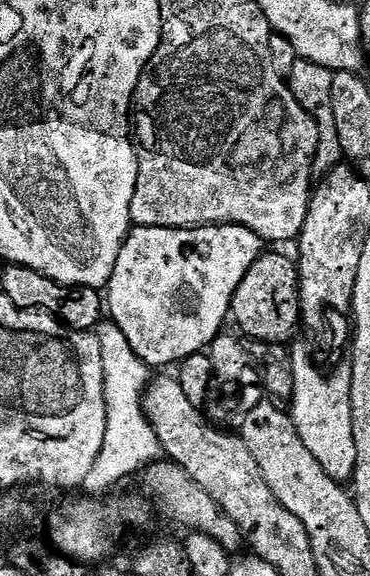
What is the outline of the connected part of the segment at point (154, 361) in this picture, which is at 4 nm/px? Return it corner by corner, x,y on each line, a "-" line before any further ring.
218,224
216,226
195,226
191,230
163,228
162,226
133,226
129,231
129,235
125,238
123,248
119,252
119,260
115,260
115,272
111,276
107,287
107,310
111,315
111,321
121,329
123,336
127,336
127,344
131,344
133,351
150,368
169,366
172,362
174,364
180,364
185,361
187,356
202,353
222,333
223,327
221,325
224,324
225,317
230,317
233,309
233,298
237,295
237,289
241,281
245,279
250,268
263,253
263,247
261,245
263,245
263,239
260,235
256,234
253,230
248,230
246,226

